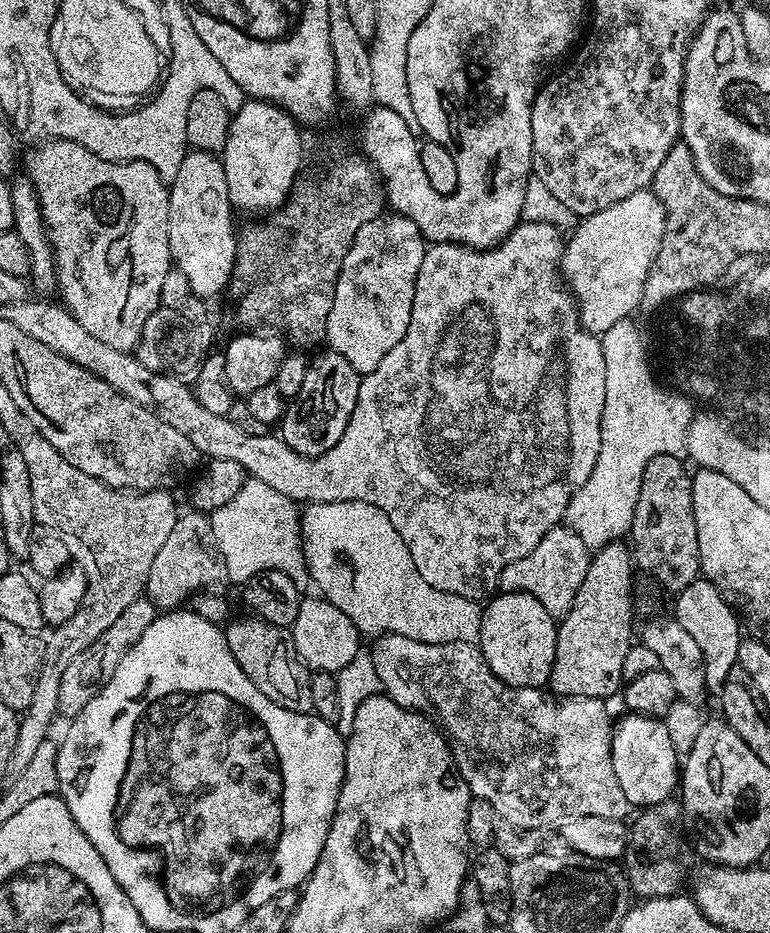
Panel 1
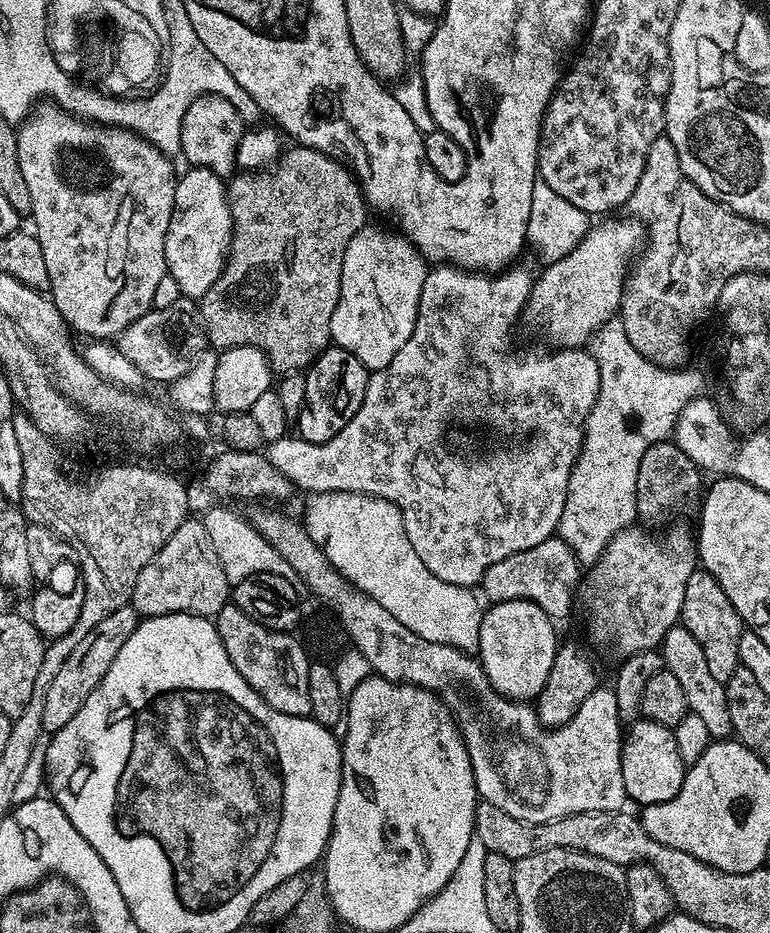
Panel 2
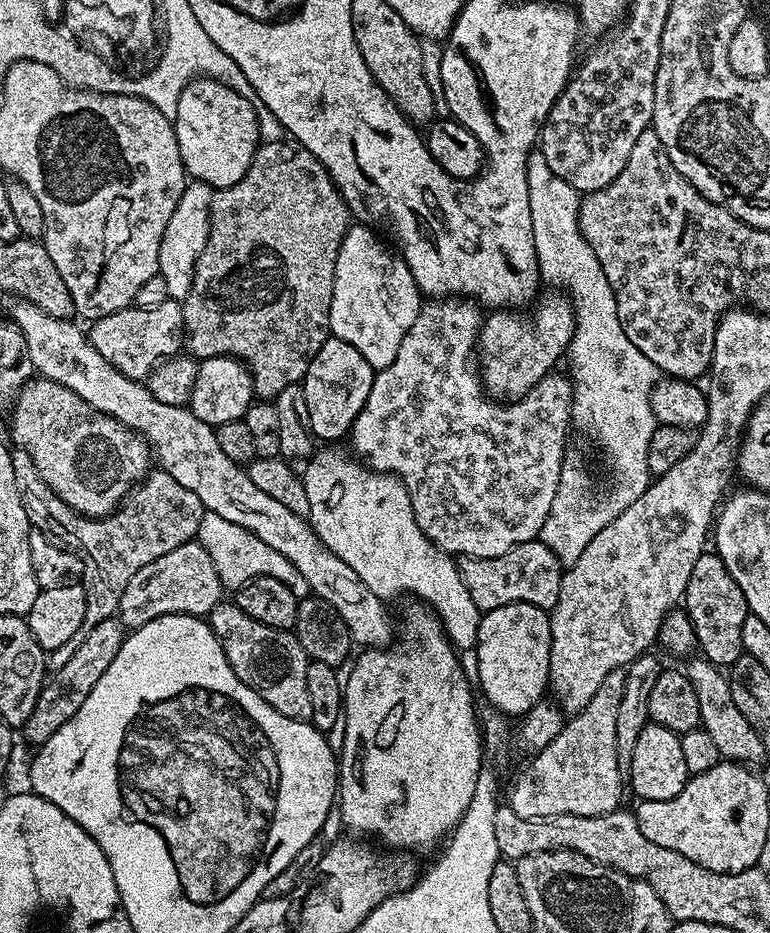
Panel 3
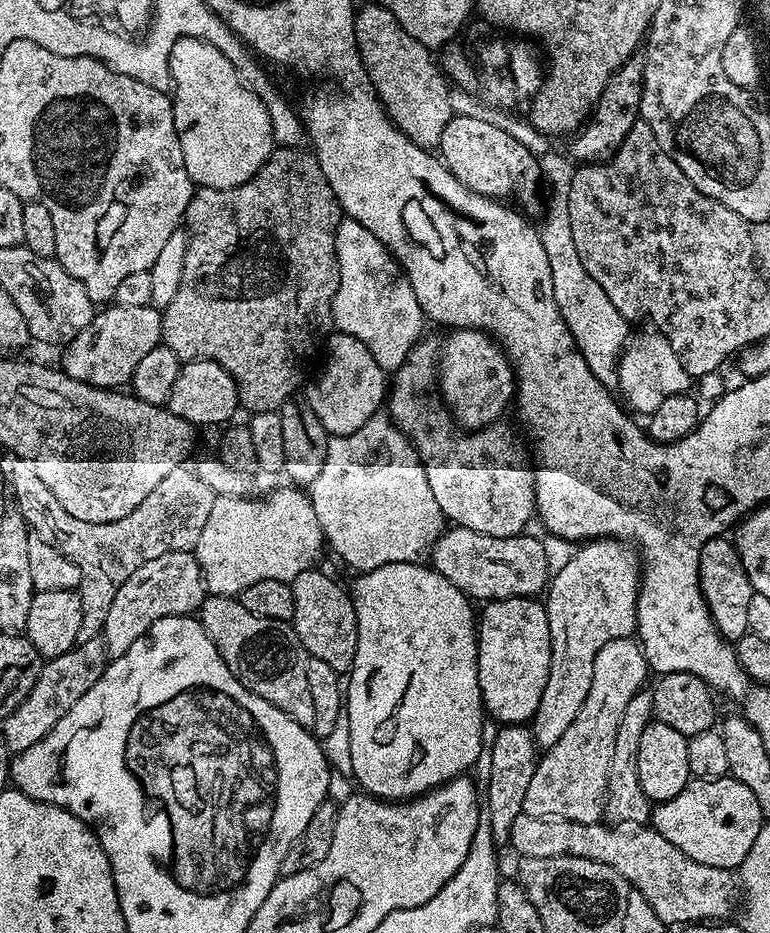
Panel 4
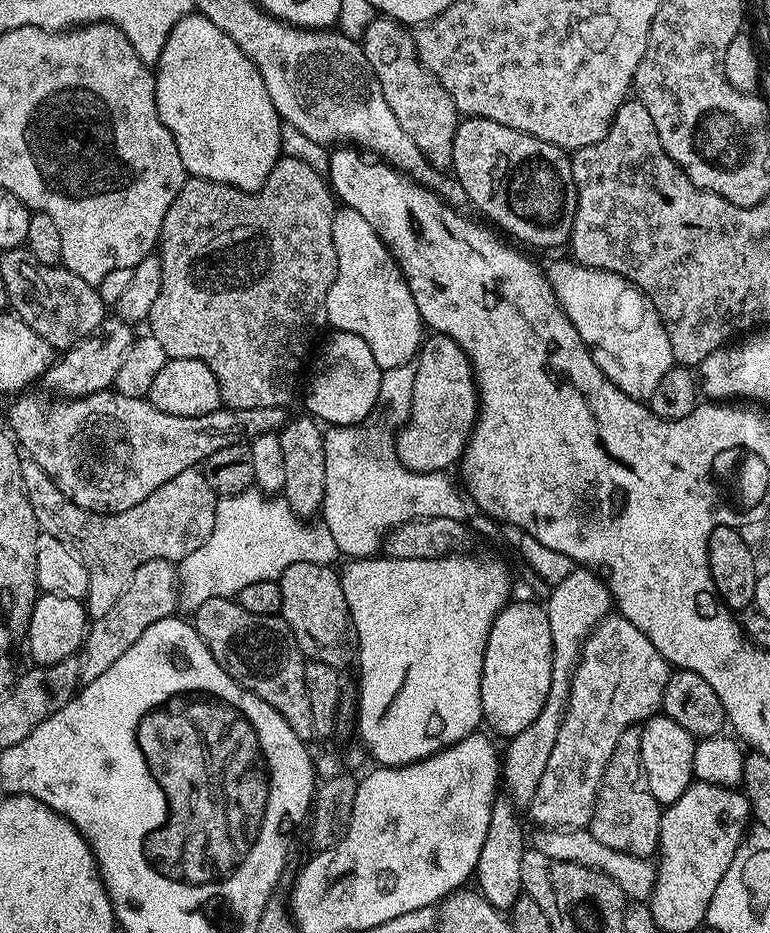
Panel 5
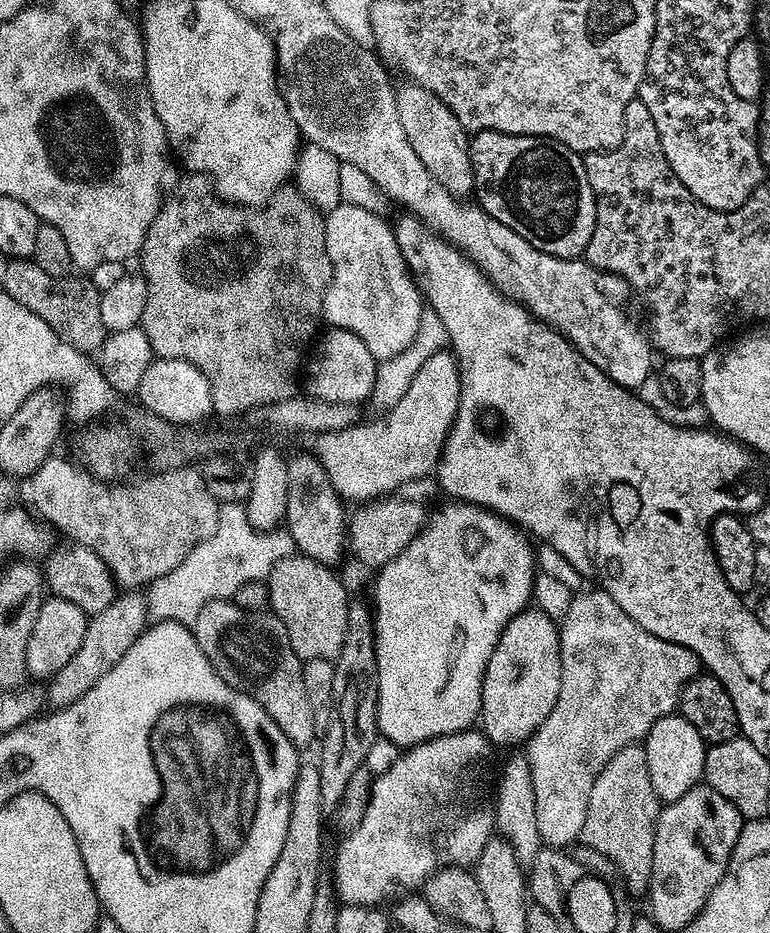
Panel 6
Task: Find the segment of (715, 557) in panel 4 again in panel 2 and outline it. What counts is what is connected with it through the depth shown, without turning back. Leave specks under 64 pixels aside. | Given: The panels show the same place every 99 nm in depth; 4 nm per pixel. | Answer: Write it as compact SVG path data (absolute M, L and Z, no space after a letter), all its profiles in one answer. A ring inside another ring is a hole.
M697 570L690 574L686 582L686 598L682 602L680 619L683 627L688 628L694 638L698 638L702 654L706 654L706 663L714 678L727 684L730 674L734 674L734 670L741 667L738 642L746 628L730 598L726 598L726 590L722 590L722 586L709 572Z

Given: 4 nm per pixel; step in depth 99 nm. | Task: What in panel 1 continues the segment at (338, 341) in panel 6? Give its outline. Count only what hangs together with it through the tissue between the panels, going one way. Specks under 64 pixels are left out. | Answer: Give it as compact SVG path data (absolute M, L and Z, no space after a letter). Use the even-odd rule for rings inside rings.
M324 350L321 356L313 355L306 370L306 382L302 382L302 390L295 401L287 405L278 425L280 439L298 455L309 458L321 456L333 448L338 438L342 438L350 422L350 414L354 414L361 379L361 373L356 372L342 354Z

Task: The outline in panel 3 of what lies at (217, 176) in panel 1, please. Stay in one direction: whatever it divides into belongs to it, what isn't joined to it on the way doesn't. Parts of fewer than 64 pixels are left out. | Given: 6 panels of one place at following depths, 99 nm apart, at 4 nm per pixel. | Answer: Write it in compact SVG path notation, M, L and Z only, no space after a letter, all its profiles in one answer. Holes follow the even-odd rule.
M201 180L185 183L182 198L178 198L178 206L174 206L174 214L170 214L170 222L166 222L166 234L162 234L162 246L158 250L158 275L166 282L166 294L170 300L183 302L186 294L190 294L190 286L194 282L194 266L202 254L210 234L213 189Z

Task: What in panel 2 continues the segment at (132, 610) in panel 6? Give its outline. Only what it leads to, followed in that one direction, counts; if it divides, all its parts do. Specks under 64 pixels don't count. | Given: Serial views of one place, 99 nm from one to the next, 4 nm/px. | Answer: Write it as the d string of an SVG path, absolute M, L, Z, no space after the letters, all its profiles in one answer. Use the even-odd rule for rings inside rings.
M202 530L188 531L175 532L166 546L162 546L146 566L142 566L130 601L141 617L185 612L191 616L215 618L222 606L229 603L230 585L226 570L222 570L222 562L210 542L210 534Z

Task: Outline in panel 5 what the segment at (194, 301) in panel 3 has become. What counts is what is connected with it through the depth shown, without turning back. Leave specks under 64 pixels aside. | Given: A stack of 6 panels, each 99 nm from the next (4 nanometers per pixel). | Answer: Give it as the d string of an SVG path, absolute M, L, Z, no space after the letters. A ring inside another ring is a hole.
M281 155L276 161L274 170L268 175L268 181L256 192L243 192L229 184L219 184L213 180L199 178L185 179L182 190L174 202L170 202L170 210L166 210L166 218L162 222L158 259L162 270L162 290L158 290L158 299L150 306L146 324L150 334L162 342L162 350L174 360L197 360L206 366L218 378L220 403L226 408L257 408L258 406L291 405L292 395L297 395L296 379L300 376L300 367L305 367L314 345L316 335L328 324L326 314L326 294L338 274L338 254L334 250L334 218L338 211L338 201L329 181L306 162L298 162L298 158Z

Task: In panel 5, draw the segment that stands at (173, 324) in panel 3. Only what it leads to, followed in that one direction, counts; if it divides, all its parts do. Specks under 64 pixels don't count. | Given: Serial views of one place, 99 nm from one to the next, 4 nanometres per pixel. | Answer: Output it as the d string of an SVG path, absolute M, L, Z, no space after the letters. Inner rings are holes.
M105 318L92 335L67 349L64 356L44 373L42 384L45 384L56 398L79 398L95 392L107 392L115 385L118 366L126 358L129 346L134 339L134 328L119 318Z

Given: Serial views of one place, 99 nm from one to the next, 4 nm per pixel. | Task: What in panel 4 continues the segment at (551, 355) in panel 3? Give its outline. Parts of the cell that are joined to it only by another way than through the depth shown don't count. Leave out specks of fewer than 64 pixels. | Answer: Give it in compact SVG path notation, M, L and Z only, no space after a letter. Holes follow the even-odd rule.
M457 328L447 335L444 345L441 343L438 348L439 395L450 409L455 423L460 423L464 430L489 427L510 404L514 373L507 355L493 337L477 328Z

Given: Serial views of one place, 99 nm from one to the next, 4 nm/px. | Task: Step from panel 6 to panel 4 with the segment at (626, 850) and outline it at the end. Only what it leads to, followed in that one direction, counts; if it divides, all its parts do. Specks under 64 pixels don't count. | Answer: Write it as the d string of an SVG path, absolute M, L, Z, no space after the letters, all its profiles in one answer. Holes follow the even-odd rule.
M641 690L626 706L626 714L622 714L622 722L618 722L618 738L614 738L614 758L610 758L610 774L608 775L608 795L604 798L604 816L607 823L644 826L649 823L654 811L653 801L649 800L646 790L642 790L642 782L638 778L638 742L642 742L642 730L651 724L652 714L651 691Z

